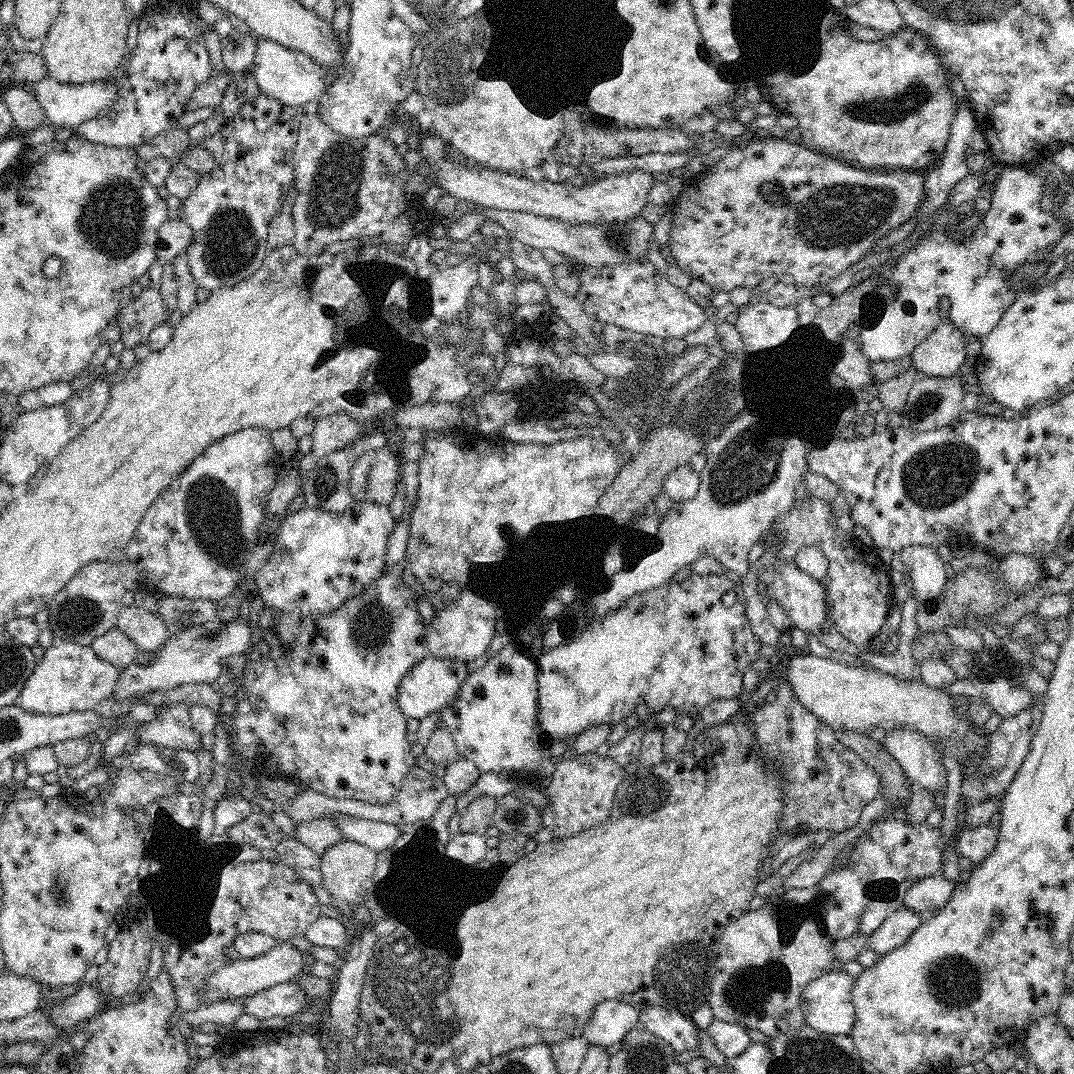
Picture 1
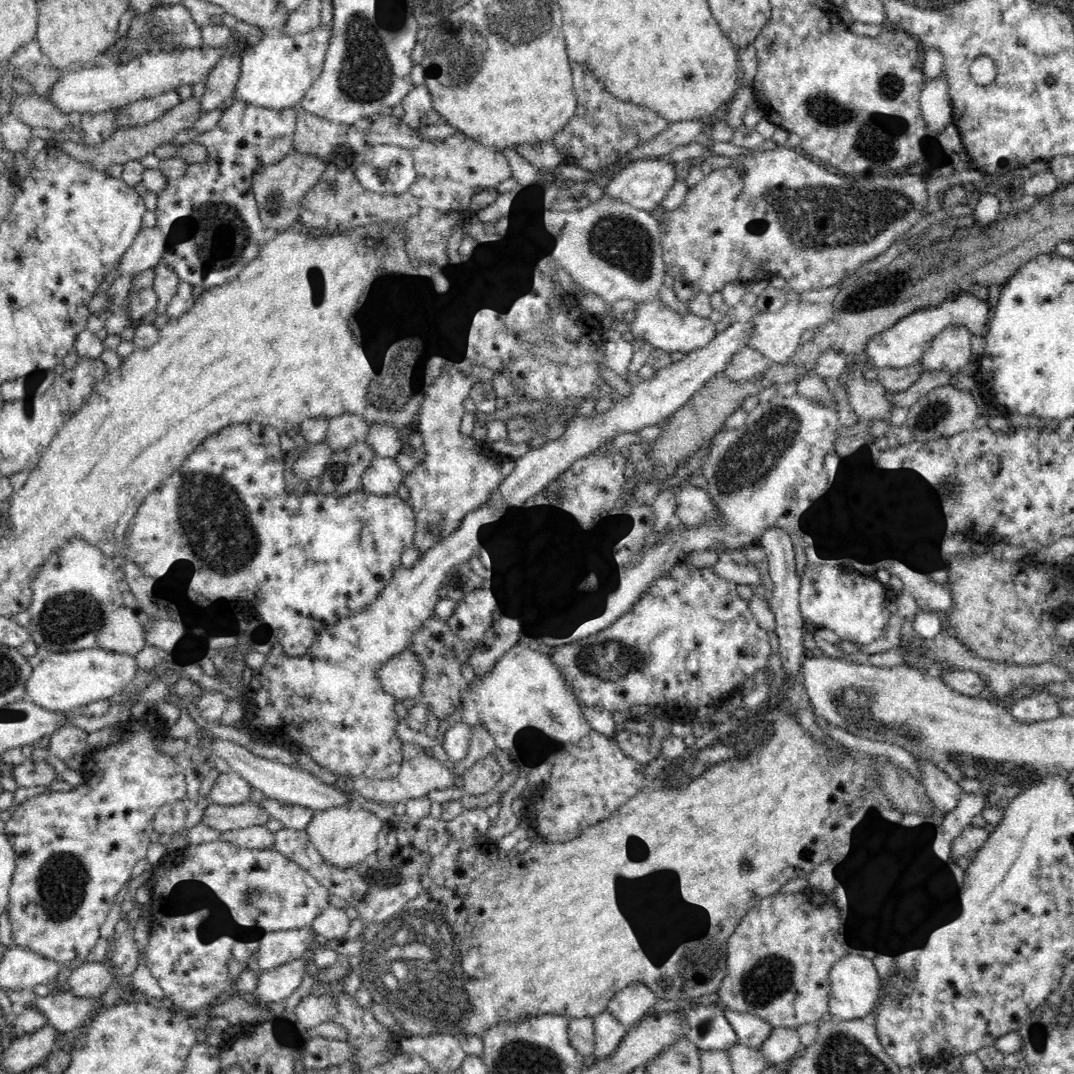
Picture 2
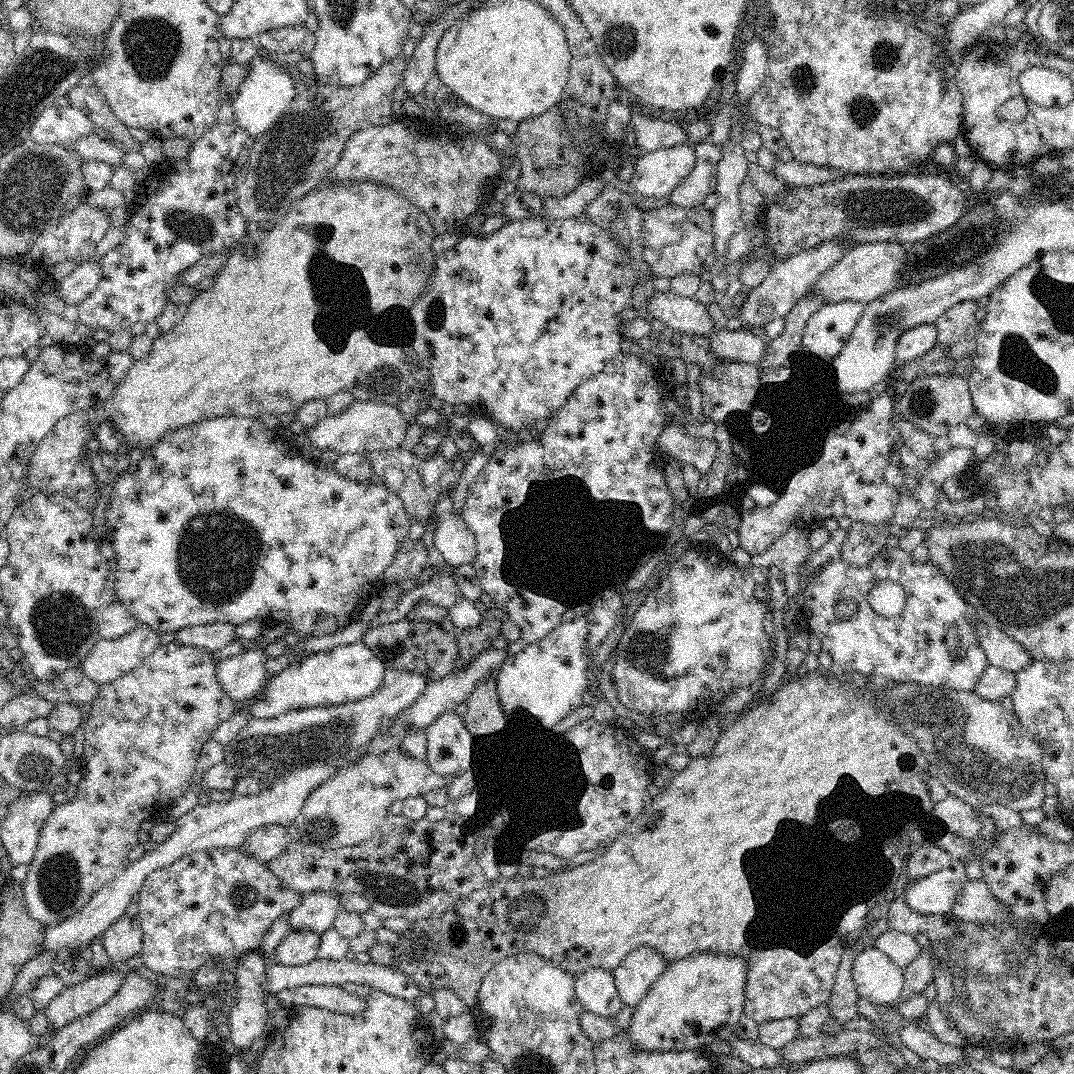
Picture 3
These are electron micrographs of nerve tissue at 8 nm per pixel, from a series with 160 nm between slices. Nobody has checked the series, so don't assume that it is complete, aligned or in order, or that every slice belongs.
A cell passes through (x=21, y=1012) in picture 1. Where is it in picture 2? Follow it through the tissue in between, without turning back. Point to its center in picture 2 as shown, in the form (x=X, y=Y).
(x=20, y=969)

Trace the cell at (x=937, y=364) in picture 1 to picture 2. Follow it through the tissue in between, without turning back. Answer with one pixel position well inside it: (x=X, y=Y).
(x=951, y=350)

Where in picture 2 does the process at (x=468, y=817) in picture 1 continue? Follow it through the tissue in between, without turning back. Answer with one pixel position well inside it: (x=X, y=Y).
(x=481, y=779)

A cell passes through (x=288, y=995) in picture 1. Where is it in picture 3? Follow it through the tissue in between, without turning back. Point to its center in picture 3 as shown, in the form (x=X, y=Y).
(x=299, y=947)

